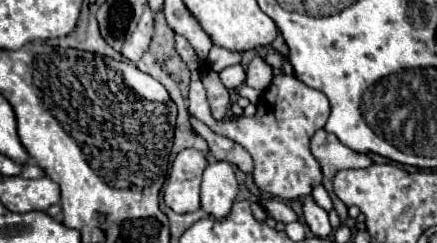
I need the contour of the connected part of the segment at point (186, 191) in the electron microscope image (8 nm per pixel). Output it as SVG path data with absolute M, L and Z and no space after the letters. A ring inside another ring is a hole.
M183 149L167 177L165 205L175 213L189 213L199 209L199 185L207 159L197 149Z

